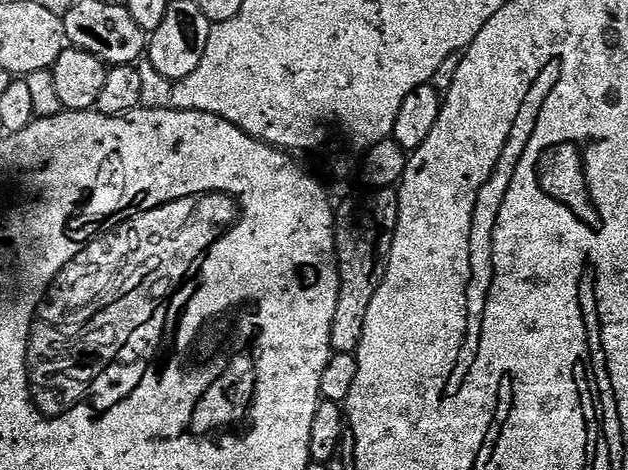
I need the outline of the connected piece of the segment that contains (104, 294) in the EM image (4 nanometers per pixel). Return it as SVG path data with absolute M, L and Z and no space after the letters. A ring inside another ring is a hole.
M195 189L183 197L167 197L159 205L135 209L127 217L119 217L115 225L103 225L99 233L91 233L43 285L31 317L27 317L27 337L23 337L23 377L27 377L27 397L35 401L43 421L55 421L63 413L75 413L83 405L83 389L99 385L99 365L107 369L111 349L115 345L95 345L95 325L115 325L115 309L123 313L123 305L135 305L135 285L179 285L179 261L187 261L187 241L219 241L227 233L235 233L243 221L243 197L231 189Z

